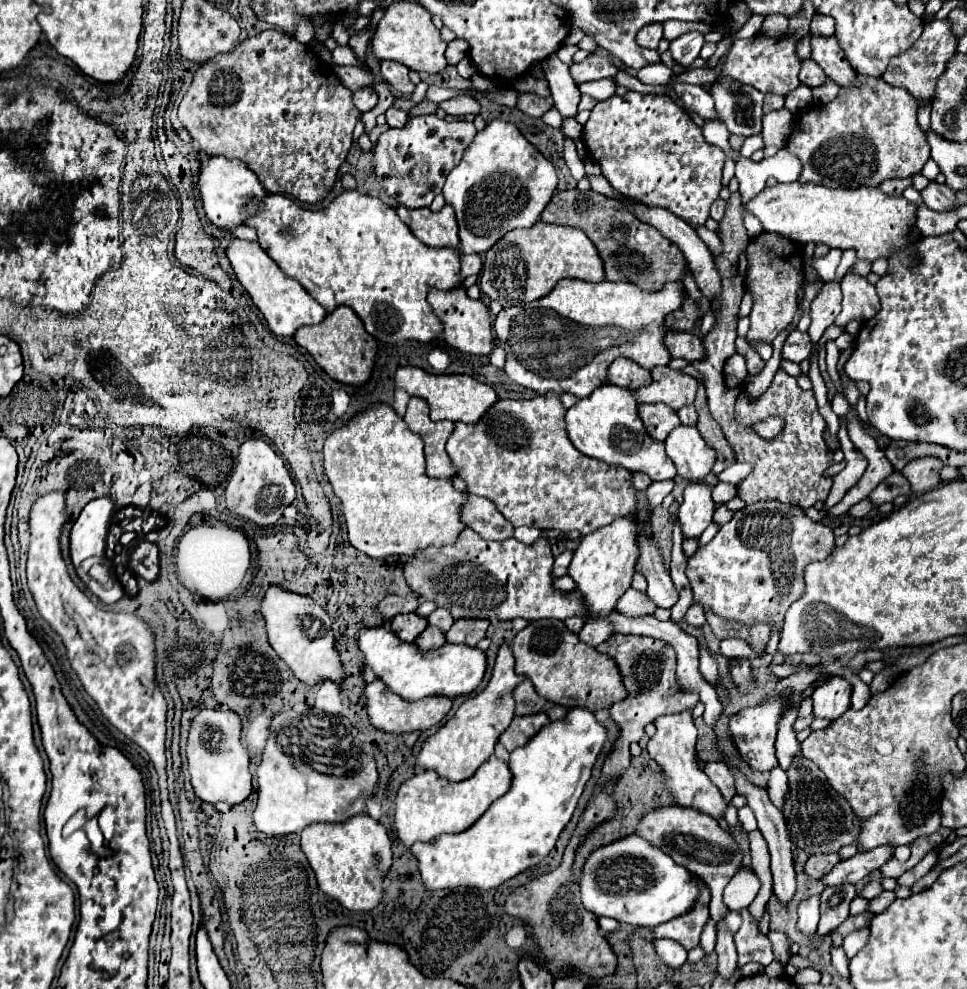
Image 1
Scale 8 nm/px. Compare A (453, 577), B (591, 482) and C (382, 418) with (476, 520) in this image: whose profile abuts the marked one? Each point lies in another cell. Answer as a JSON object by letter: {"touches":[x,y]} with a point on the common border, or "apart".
{"A":{"touches":[484,538]},"B":{"touches":[494,505]},"C":{"touches":[458,511]}}

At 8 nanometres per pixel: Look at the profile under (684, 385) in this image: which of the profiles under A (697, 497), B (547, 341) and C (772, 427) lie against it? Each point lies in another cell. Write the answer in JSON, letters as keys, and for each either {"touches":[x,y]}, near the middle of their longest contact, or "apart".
{"A":"apart","B":{"touches":[658,365]},"C":"apart"}

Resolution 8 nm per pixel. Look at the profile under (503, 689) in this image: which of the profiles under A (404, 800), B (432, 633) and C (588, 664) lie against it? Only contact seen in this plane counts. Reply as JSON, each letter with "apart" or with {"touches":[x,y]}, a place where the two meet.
{"A":{"touches":[452,780]},"B":"apart","C":{"touches":[515,663]}}

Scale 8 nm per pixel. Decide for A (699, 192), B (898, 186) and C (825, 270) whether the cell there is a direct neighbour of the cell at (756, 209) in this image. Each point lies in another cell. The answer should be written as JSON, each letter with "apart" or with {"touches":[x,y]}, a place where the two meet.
{"A":"apart","B":{"touches":[887,194]},"C":{"touches":[836,247]}}

